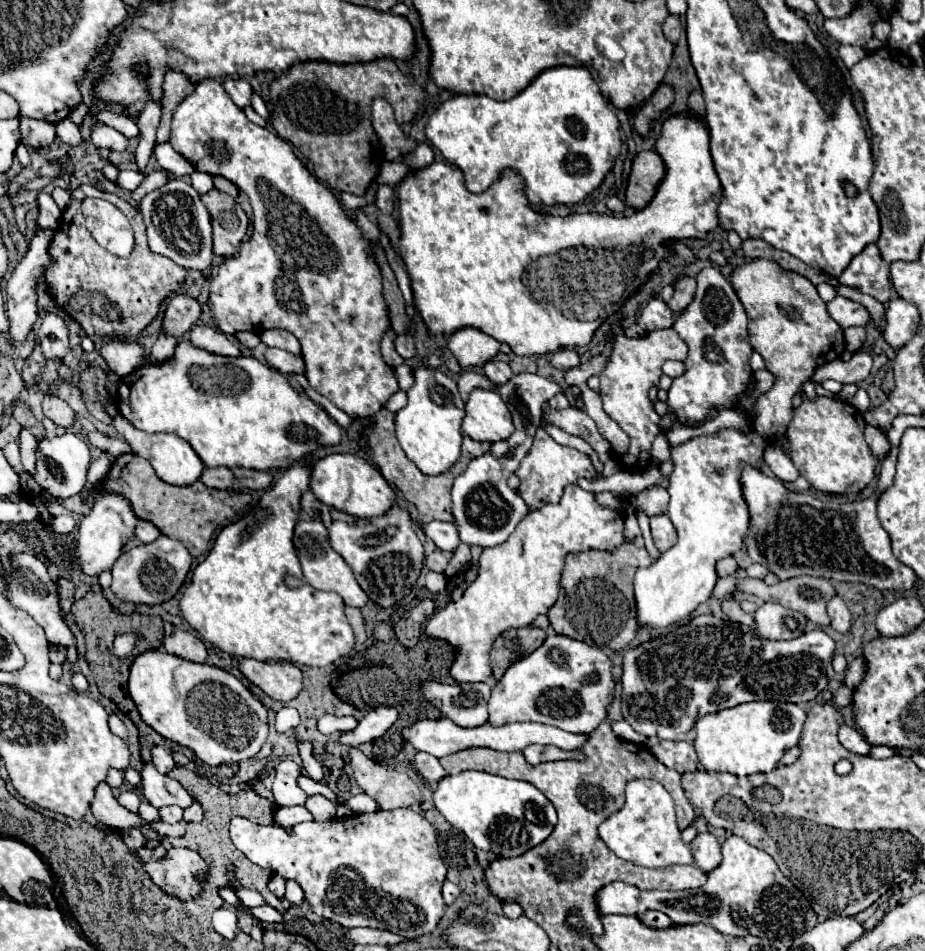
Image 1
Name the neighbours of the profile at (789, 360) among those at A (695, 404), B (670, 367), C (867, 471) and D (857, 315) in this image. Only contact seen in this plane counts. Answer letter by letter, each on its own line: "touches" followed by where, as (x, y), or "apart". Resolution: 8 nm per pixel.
A: touches (745, 313)
B: apart
C: touches (789, 422)
D: touches (832, 317)

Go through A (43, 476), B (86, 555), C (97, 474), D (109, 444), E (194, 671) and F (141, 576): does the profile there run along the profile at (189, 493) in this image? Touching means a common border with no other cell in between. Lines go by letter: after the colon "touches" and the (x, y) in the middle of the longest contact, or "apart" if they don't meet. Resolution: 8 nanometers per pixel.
A: touches (68, 497)
B: touches (119, 495)
C: touches (103, 476)
D: touches (122, 453)
E: apart
F: touches (179, 541)

